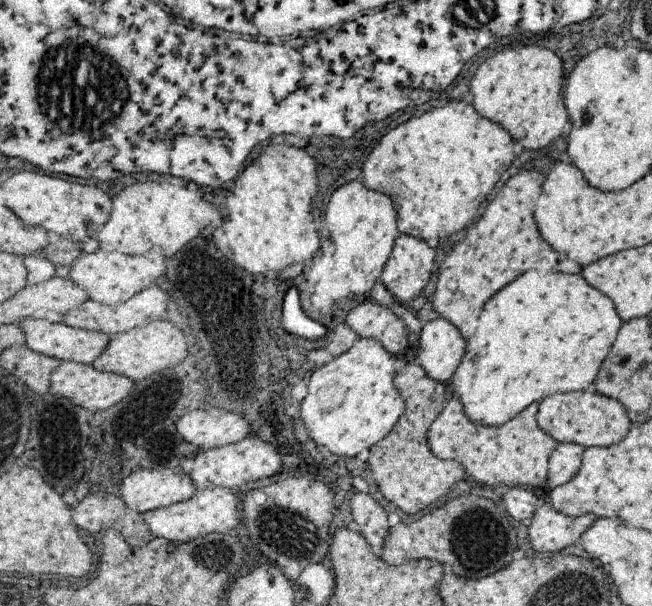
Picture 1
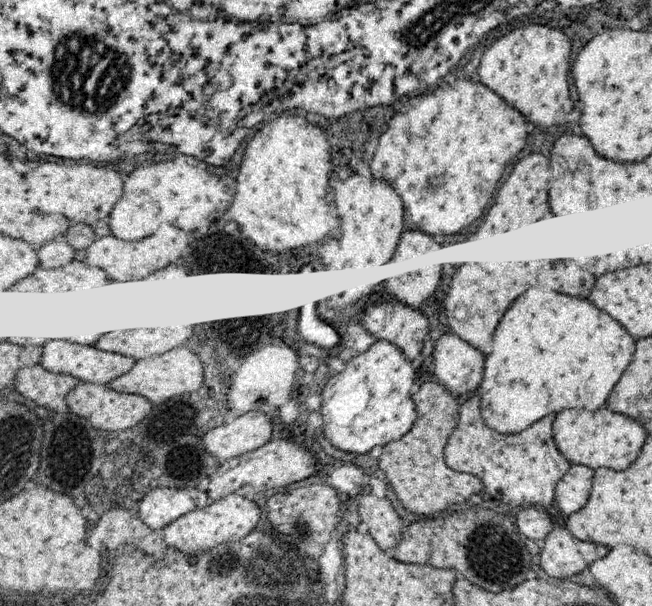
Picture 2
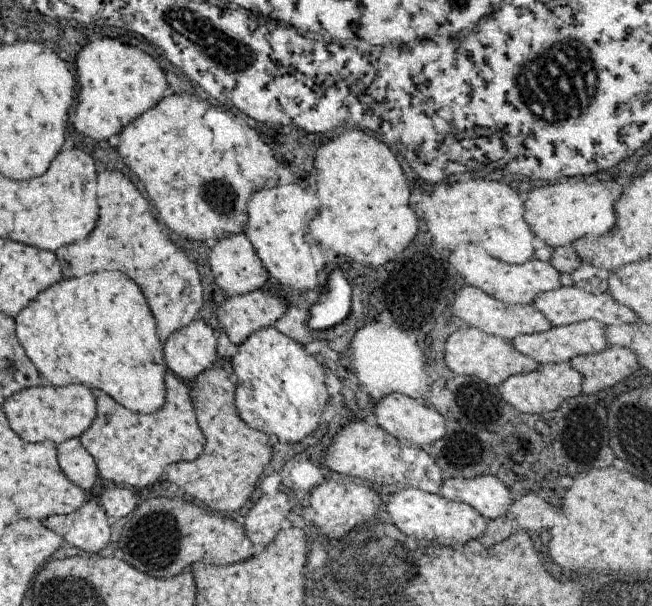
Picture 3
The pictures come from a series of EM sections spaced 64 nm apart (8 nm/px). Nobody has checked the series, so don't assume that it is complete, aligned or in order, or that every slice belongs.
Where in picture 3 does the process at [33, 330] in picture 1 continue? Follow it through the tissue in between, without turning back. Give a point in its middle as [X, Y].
[556, 345]

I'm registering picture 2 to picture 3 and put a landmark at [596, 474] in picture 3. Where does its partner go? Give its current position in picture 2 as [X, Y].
[57, 494]

